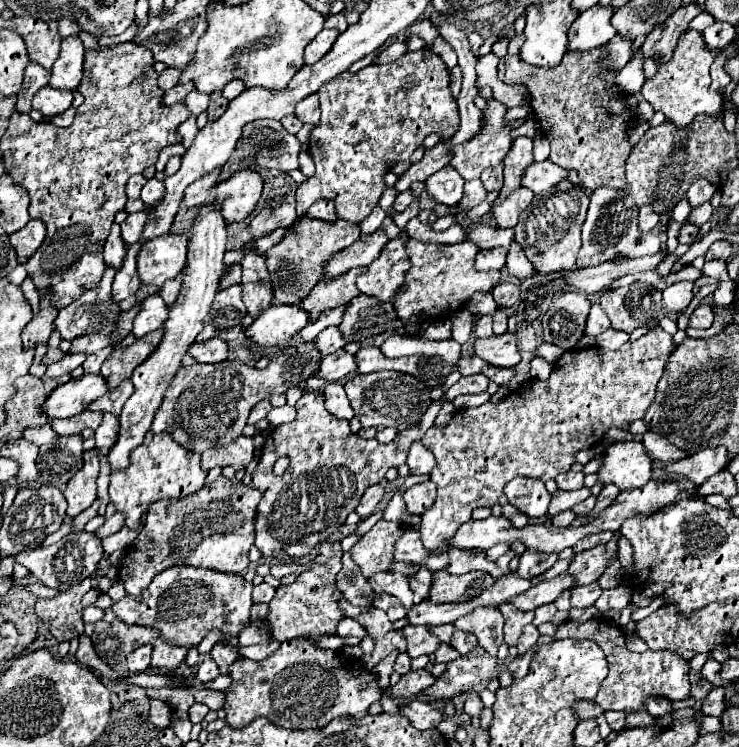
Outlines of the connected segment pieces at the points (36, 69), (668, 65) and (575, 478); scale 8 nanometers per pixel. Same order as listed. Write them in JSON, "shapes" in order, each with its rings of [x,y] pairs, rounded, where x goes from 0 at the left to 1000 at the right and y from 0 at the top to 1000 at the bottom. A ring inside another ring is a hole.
{"shapes":[[[[47,83],[37,86],[34,94],[34,104],[27,123],[23,126],[23,150],[34,150],[39,153],[43,149],[43,134],[53,118],[62,115],[66,111],[66,96],[61,91],[55,91]]],[[[927,40],[919,48],[916,64],[911,67],[908,80],[897,83],[892,75],[884,75],[884,80],[892,83],[892,94],[886,102],[873,107],[867,126],[889,150],[897,150],[903,155],[903,161],[913,163],[916,169],[930,169],[943,153],[959,153],[959,155],[978,153],[976,150],[978,147],[978,129],[959,118],[962,115],[959,91],[968,78],[954,64],[954,54],[946,43]]],[[[762,632],[756,635],[754,640],[754,651],[759,656],[781,656],[781,653],[789,653],[789,643],[792,643],[792,635],[789,632]]]]}

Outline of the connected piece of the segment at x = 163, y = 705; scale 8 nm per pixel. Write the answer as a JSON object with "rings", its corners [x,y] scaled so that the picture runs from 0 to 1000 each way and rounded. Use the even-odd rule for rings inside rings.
{"rings":[[[202,937],[202,964],[207,967],[210,977],[229,975],[234,964],[234,948],[221,937]]]}

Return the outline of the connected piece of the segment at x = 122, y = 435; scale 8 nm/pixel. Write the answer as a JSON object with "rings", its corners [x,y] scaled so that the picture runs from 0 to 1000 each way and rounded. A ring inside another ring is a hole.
{"rings":[[[275,276],[269,281],[269,292],[264,295],[258,305],[258,321],[256,321],[256,340],[253,340],[253,369],[250,369],[250,386],[242,394],[240,407],[234,415],[229,415],[229,426],[223,431],[223,450],[215,461],[215,466],[191,487],[177,503],[177,511],[183,517],[180,530],[169,538],[166,552],[164,552],[164,573],[161,573],[161,586],[153,594],[147,605],[147,618],[150,618],[150,632],[164,629],[175,618],[175,608],[194,592],[196,581],[204,573],[207,557],[212,546],[218,544],[221,525],[226,522],[229,511],[234,509],[234,501],[245,490],[245,482],[256,463],[264,458],[264,450],[275,439],[275,426],[283,420],[283,407],[288,404],[296,383],[296,369],[302,361],[302,340],[304,340],[304,324],[307,324],[307,308],[304,308],[304,295],[296,289],[291,276]]]}

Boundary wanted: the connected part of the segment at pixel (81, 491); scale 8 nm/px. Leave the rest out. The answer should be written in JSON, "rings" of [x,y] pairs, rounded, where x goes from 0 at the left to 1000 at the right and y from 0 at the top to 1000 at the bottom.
{"rings":[[[129,602],[112,608],[115,624],[93,643],[85,664],[91,669],[91,691],[101,693],[112,683],[118,683],[131,667],[131,635],[134,635],[134,613]]]}

